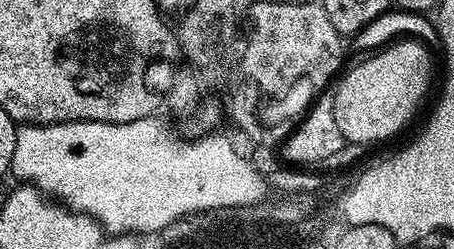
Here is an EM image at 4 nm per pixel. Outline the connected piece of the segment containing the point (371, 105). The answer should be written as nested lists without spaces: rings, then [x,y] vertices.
[[[402,38],[354,64],[333,89],[336,123],[347,145],[374,144],[394,136],[414,116],[430,88],[430,52],[425,43]]]

